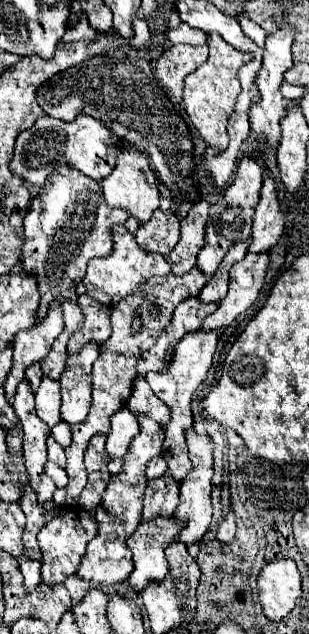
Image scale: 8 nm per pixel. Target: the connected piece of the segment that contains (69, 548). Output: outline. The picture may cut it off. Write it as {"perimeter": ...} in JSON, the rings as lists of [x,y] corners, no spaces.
{"perimeter":[[[62,507],[58,517],[54,517],[38,535],[38,545],[42,551],[42,581],[48,585],[62,583],[80,567],[86,547],[96,537],[96,519],[80,507]]]}

